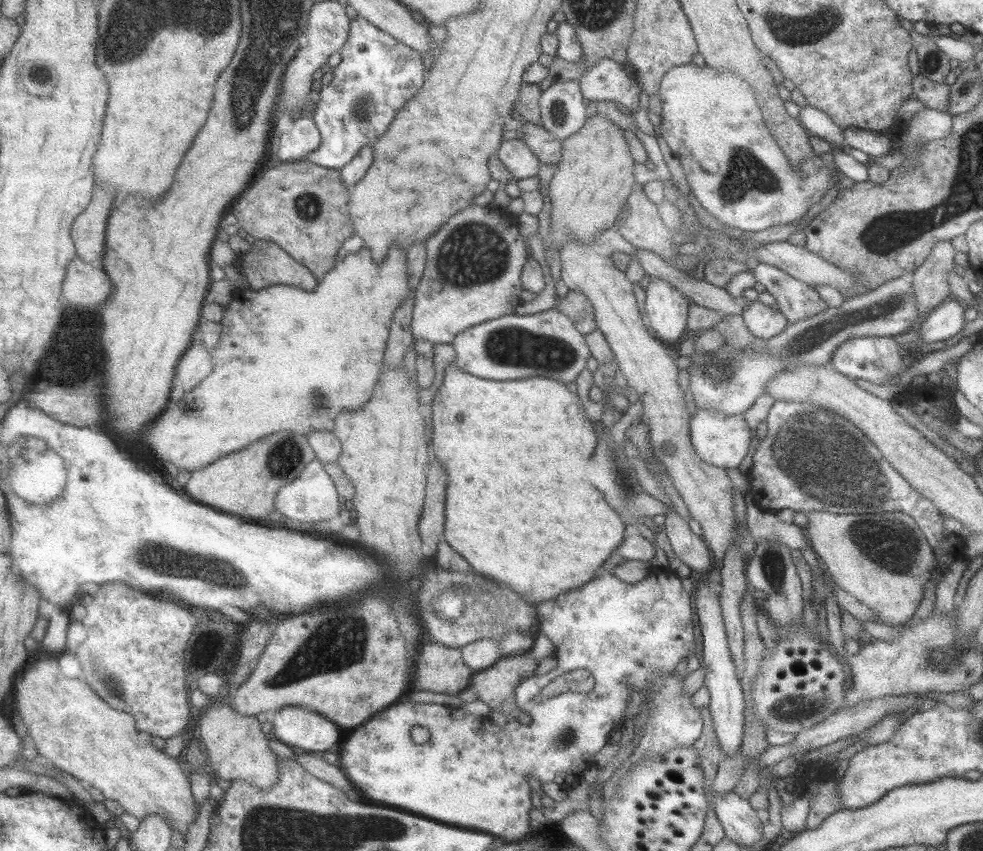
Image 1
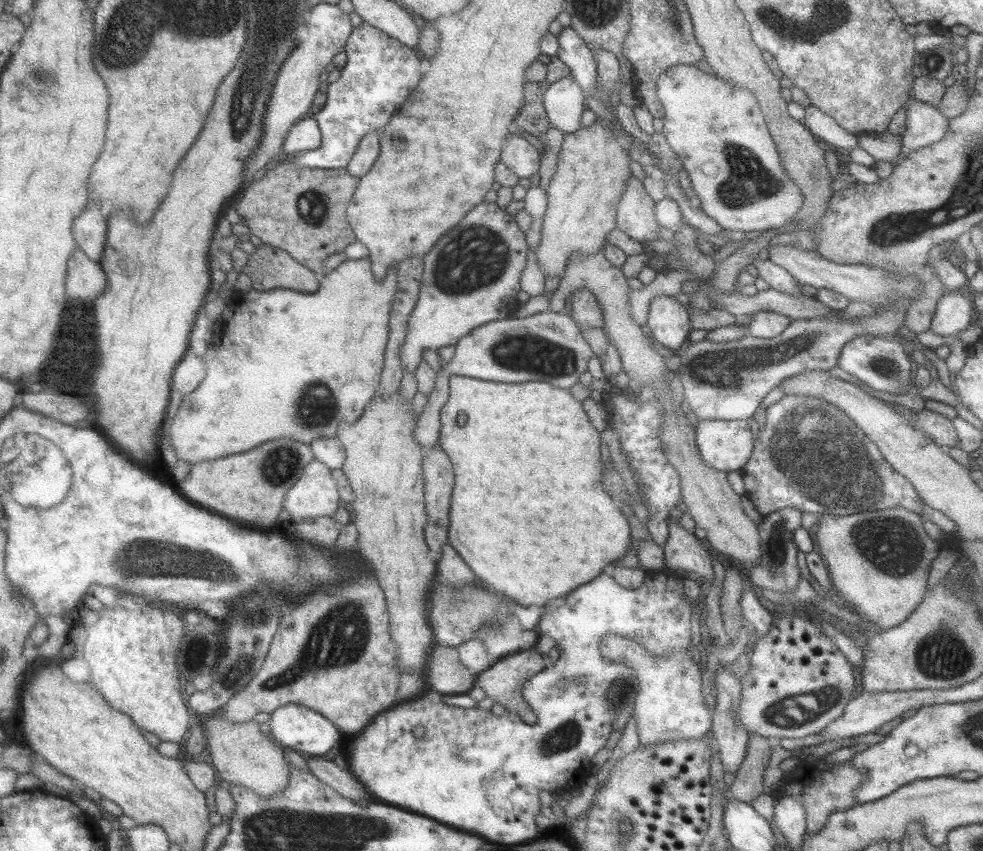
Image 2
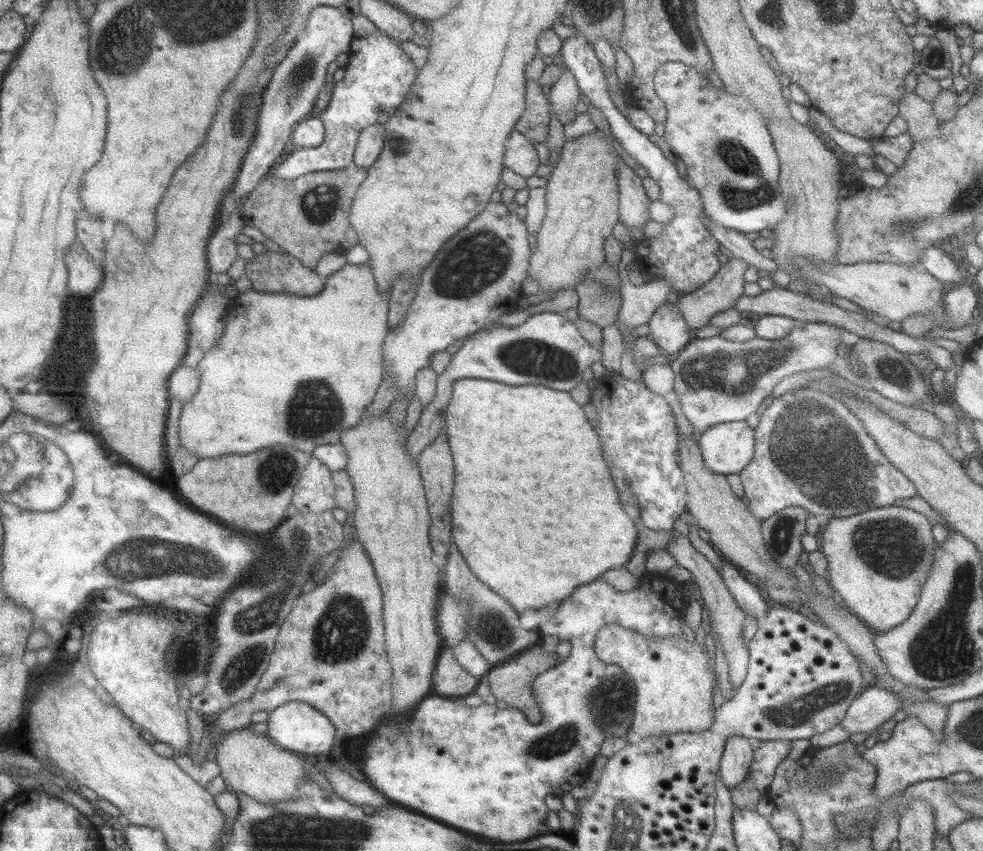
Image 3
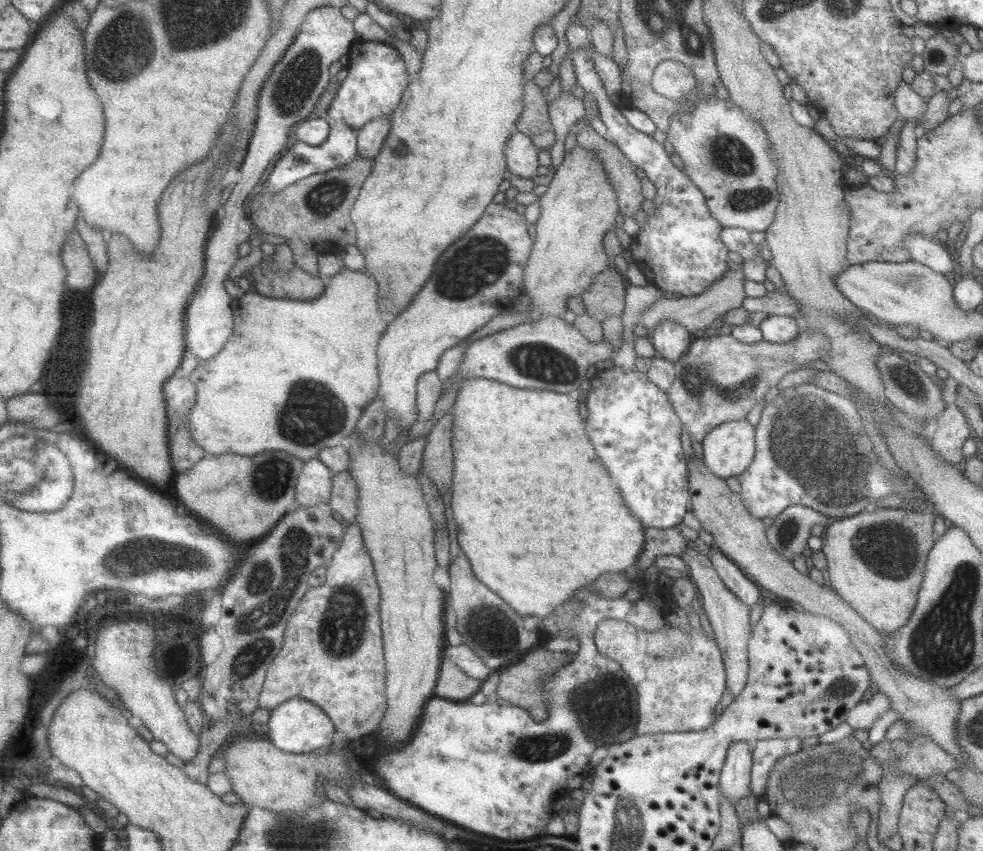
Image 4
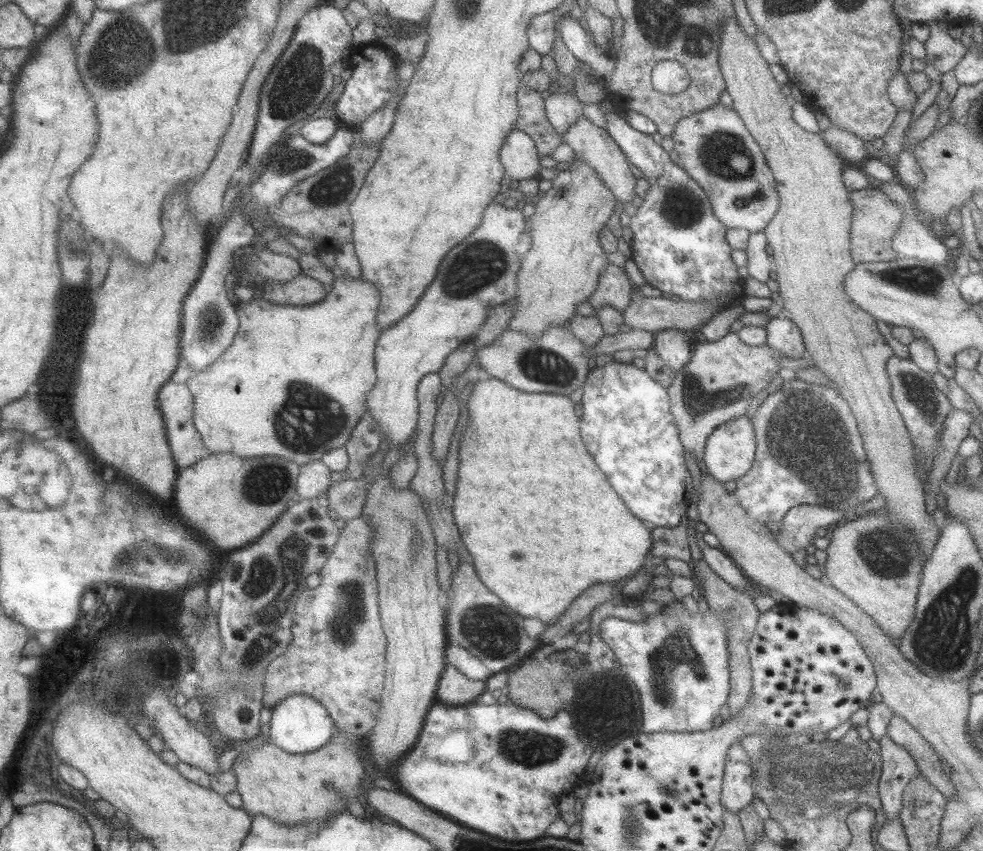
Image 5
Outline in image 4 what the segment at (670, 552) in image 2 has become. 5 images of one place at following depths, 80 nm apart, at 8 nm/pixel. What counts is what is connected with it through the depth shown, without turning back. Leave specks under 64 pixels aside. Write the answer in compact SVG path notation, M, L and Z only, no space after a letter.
M686 545L680 554L681 560L687 565L687 577L696 586L696 592L701 599L702 608L712 628L714 641L720 652L720 657L726 674L726 686L730 693L737 696L743 690L748 673L748 638L750 637L749 610L750 607L739 602L735 595L725 588L723 582L715 572L707 555L693 551L691 545Z

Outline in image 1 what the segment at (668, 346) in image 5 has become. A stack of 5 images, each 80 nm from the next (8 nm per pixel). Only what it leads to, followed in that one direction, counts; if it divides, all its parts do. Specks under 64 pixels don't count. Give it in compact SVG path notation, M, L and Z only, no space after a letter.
M650 277L642 309L648 315L648 326L655 330L657 339L670 344L687 332L688 306L685 296L666 280Z

